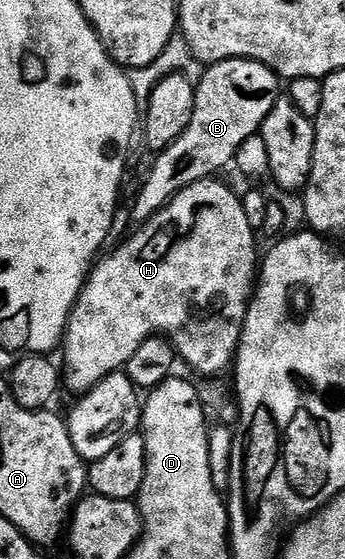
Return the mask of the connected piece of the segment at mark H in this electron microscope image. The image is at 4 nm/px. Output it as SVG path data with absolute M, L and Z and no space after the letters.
M218 179L197 181L170 198L163 209L157 209L147 221L141 222L137 228L138 230L119 249L112 250L110 254L107 252L91 268L90 276L86 278L86 283L78 296L78 302L70 312L70 322L66 325L64 344L60 349L63 361L60 365L60 381L65 392L67 389L68 392L74 393L73 395L81 395L92 391L92 387L96 387L96 383L100 383L108 375L125 370L128 359L132 359L132 355L136 355L136 347L140 347L140 343L144 343L149 337L155 335L167 338L174 346L177 356L181 360L183 357L198 372L196 373L198 375L221 374L221 369L229 370L235 360L238 344L242 338L246 308L250 306L250 298L256 288L256 274L260 269L260 253L258 257L258 245L254 242L256 231L252 227L248 227L248 219L244 215L241 196L237 192L234 194L228 186L221 185Z

